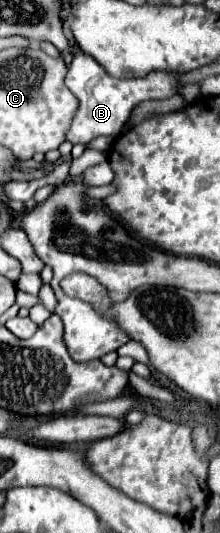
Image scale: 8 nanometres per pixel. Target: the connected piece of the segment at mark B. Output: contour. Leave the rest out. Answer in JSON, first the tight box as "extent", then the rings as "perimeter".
{"extent":[65,52,179,144],"perimeter":[[[77,52],[73,58],[65,84],[79,100],[79,108],[73,116],[73,122],[67,130],[67,140],[71,144],[87,144],[97,136],[119,136],[123,124],[129,122],[133,110],[147,100],[167,100],[177,94],[179,72],[149,72],[141,78],[115,78],[105,72],[101,64],[95,62],[89,54]]]}

